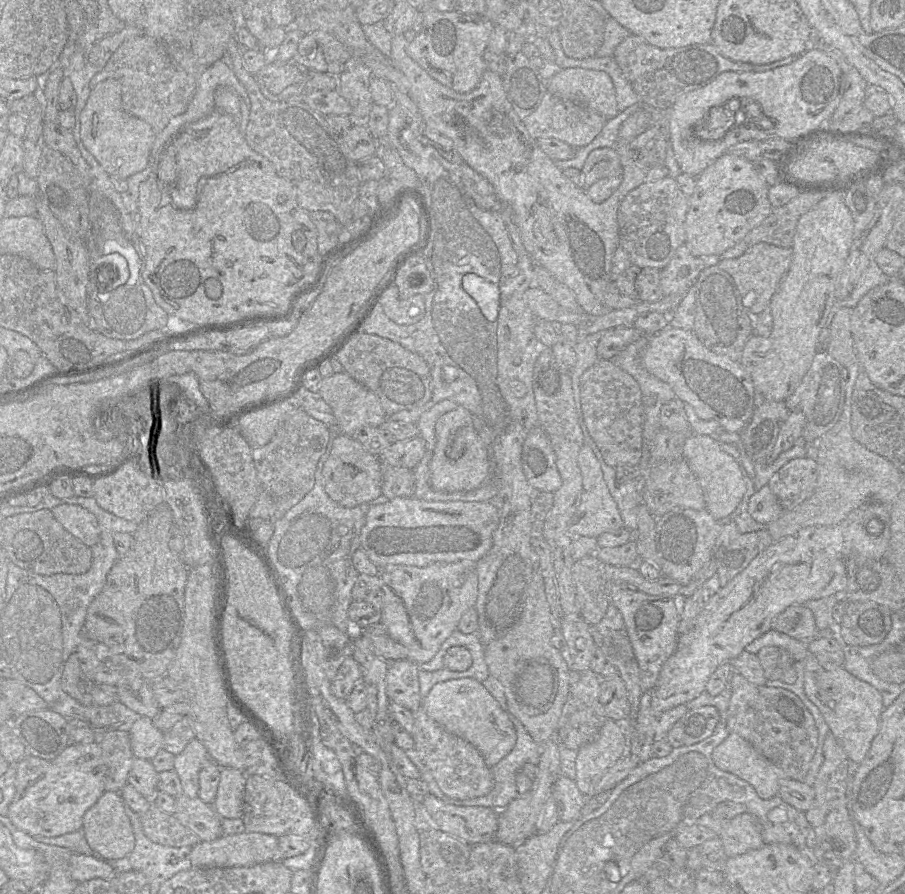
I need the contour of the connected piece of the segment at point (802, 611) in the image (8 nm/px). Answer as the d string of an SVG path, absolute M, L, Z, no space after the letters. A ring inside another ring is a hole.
M806 605L786 608L773 620L772 630L805 642L812 641L819 634L814 614Z

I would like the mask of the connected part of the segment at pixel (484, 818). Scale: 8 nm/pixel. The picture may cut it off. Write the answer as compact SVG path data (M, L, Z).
M429 793L421 801L441 831L469 845L496 840L498 813L492 808L452 805Z

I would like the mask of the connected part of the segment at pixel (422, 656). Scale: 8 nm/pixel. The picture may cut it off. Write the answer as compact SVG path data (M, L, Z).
M464 560L454 563L433 563L424 567L389 565L380 570L384 605L380 621L392 639L406 647L408 659L417 664L430 661L442 643L456 630L457 624L468 609L474 607L478 595L478 576L475 562Z

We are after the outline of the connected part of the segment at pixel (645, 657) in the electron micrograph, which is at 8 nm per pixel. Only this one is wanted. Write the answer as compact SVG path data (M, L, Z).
M616 588L613 595L611 596L611 605L615 606L623 617L627 634L639 666L642 693L652 690L655 687L662 666L676 650L677 641L679 639L678 628L680 624L678 604L680 603L681 598L687 597L671 597L662 595L653 596L645 594L643 592L622 588Z

